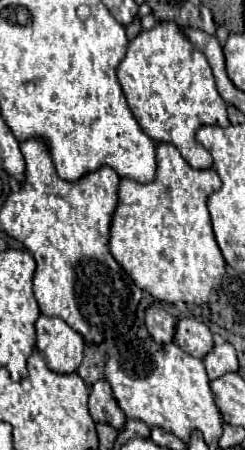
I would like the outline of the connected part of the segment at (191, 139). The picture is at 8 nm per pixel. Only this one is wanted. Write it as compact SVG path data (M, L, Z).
M159 21L153 29L141 31L131 39L117 67L117 79L133 117L153 141L175 145L193 169L207 169L213 165L209 151L195 139L195 131L201 125L227 127L227 103L215 89L207 57L195 49L177 23Z

